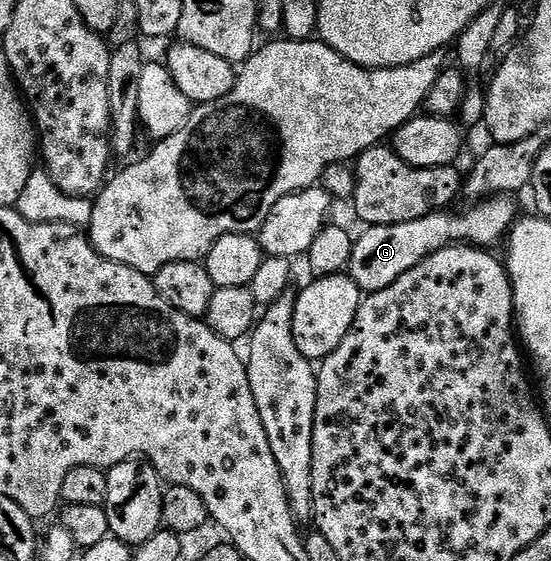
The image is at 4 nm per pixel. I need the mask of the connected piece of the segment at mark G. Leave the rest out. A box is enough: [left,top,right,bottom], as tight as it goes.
[348,196,520,294]

